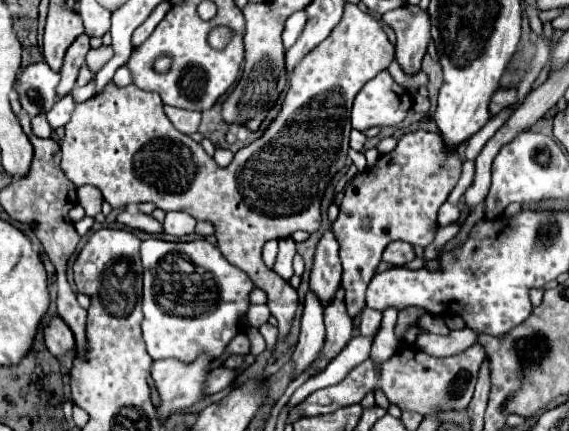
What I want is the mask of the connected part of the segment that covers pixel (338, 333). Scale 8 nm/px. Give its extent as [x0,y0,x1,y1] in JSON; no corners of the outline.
[307,288,353,374]

